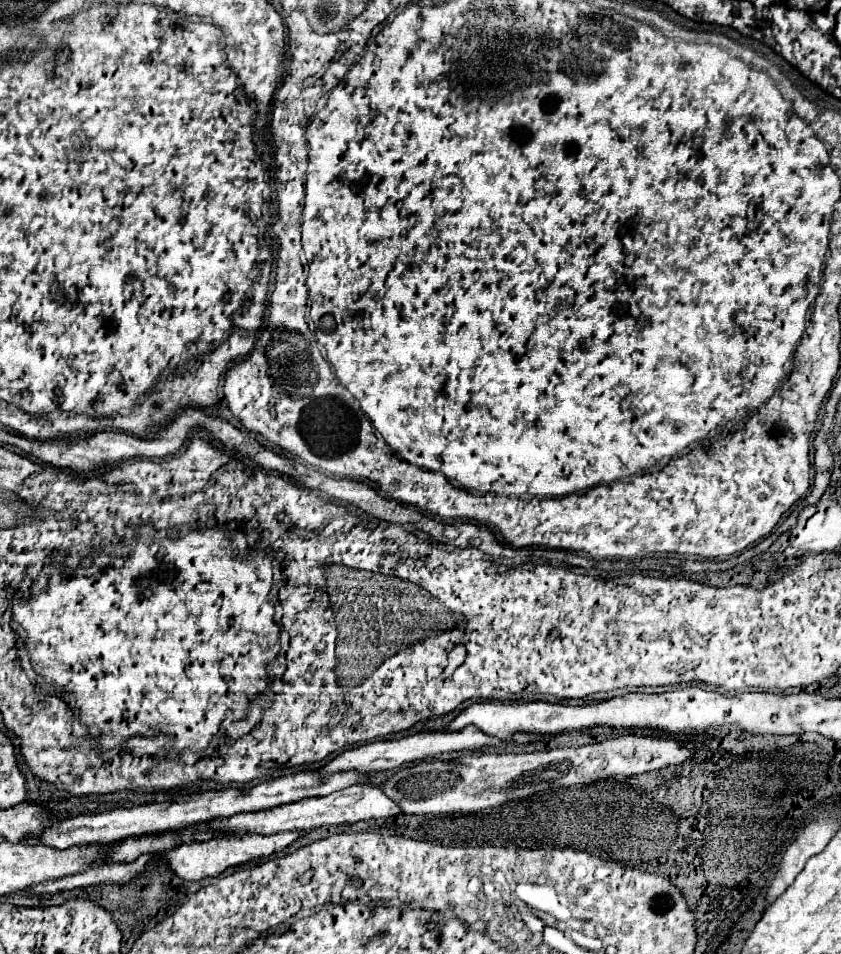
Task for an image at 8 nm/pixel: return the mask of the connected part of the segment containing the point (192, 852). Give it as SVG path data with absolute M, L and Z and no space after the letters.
M287 831L287 833L275 833L275 835L245 835L241 839L237 837L219 837L219 839L211 839L207 843L191 843L191 845L179 845L171 851L163 853L163 859L169 863L171 871L175 875L179 875L185 881L199 881L205 877L215 877L219 873L223 873L227 867L239 865L239 863L247 863L259 857L267 857L275 851L285 849L287 845L291 845L303 831Z

